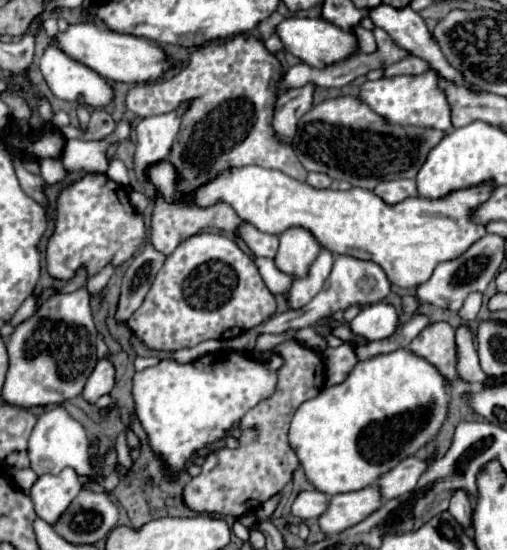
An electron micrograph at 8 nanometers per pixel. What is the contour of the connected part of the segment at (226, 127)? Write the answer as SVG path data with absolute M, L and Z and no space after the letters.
M244 32L226 42L204 44L190 56L188 66L172 78L154 84L136 84L126 96L126 108L138 118L148 118L172 112L184 100L190 102L168 156L180 174L180 194L192 192L230 166L248 164L276 168L304 182L308 172L298 162L294 150L282 146L270 128L278 94L274 84L280 74L282 66L276 56L254 34Z

